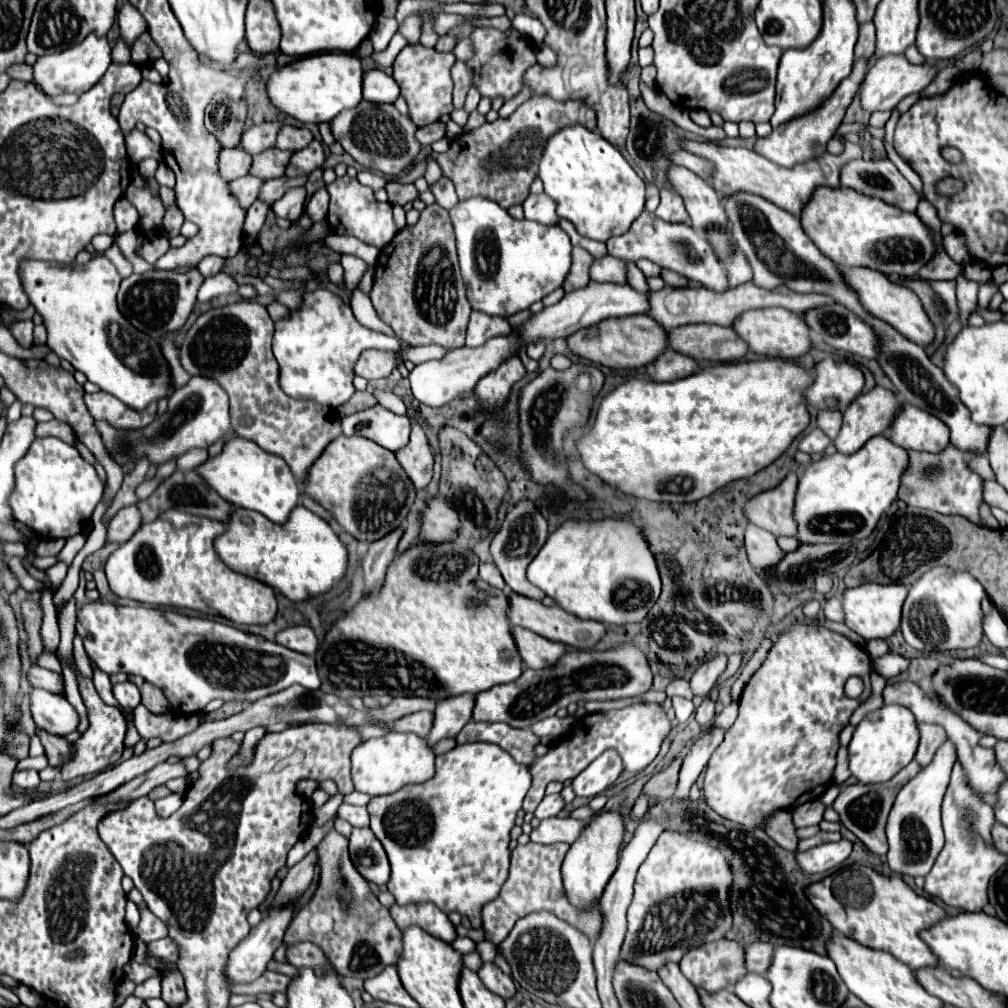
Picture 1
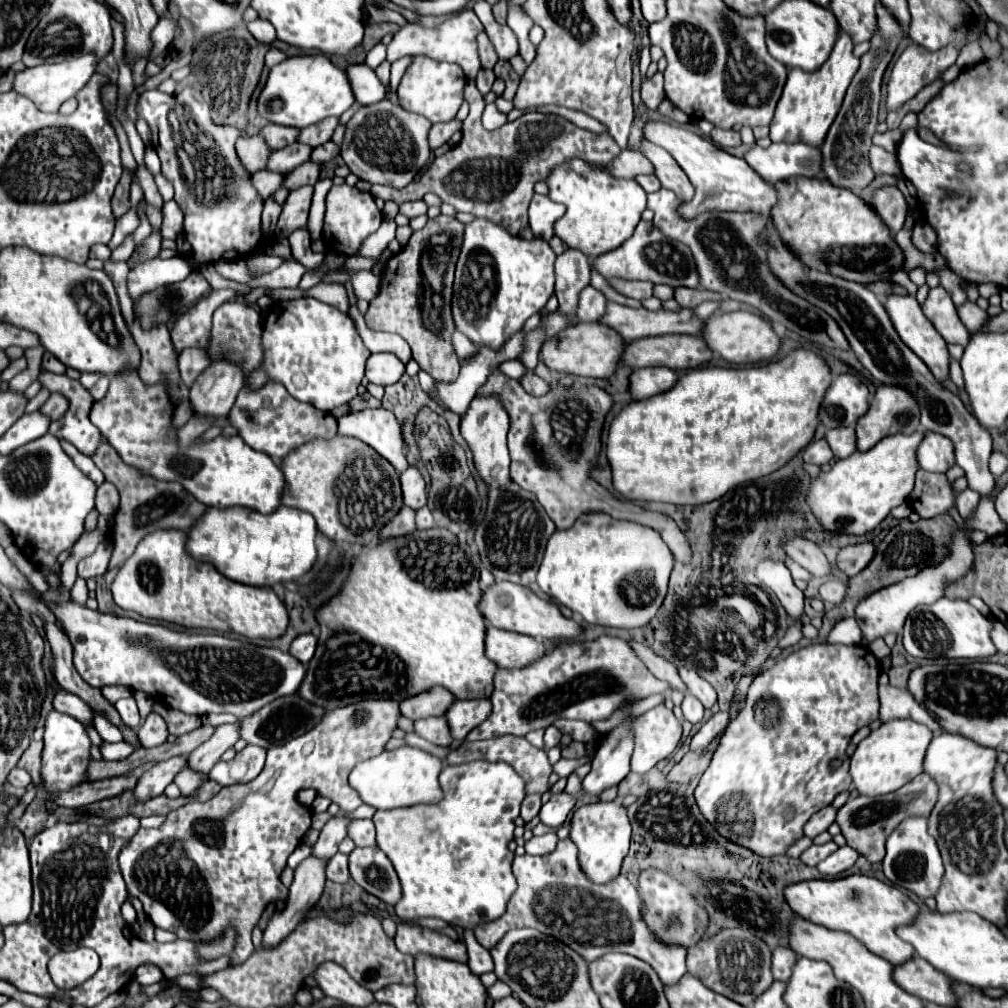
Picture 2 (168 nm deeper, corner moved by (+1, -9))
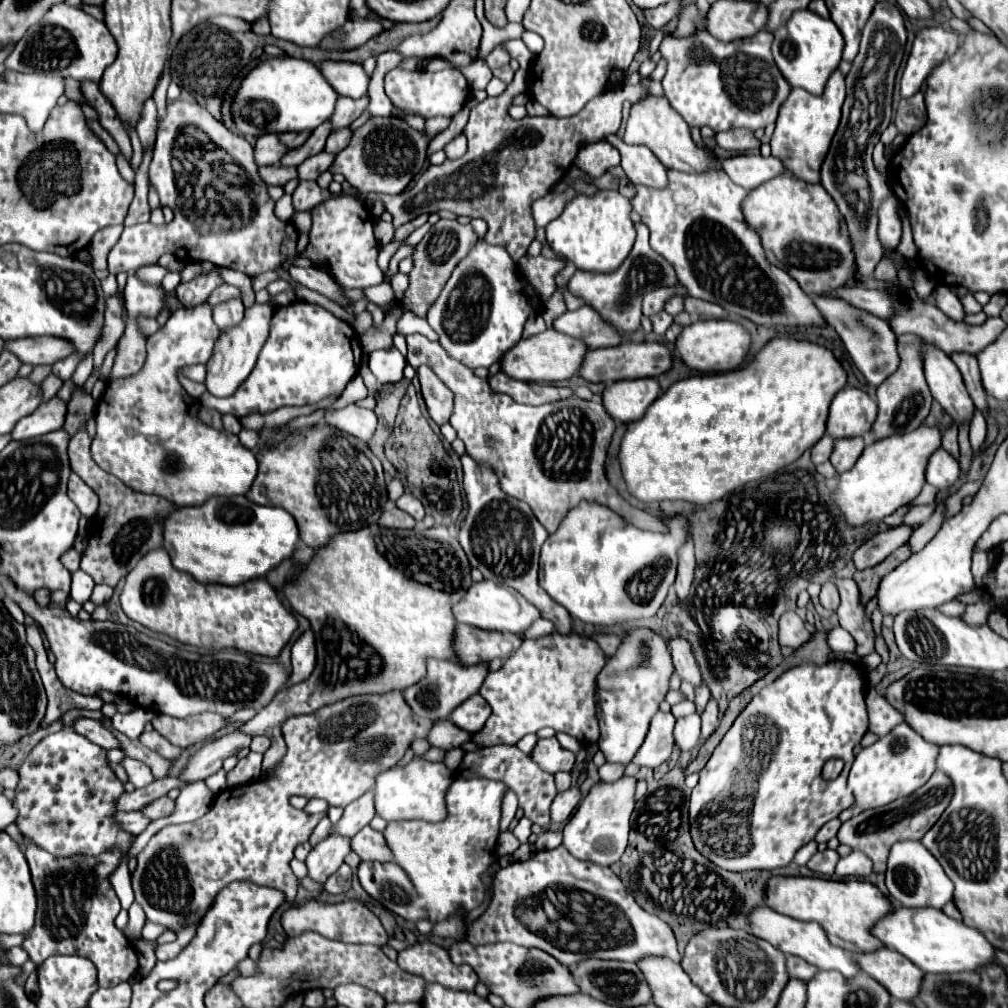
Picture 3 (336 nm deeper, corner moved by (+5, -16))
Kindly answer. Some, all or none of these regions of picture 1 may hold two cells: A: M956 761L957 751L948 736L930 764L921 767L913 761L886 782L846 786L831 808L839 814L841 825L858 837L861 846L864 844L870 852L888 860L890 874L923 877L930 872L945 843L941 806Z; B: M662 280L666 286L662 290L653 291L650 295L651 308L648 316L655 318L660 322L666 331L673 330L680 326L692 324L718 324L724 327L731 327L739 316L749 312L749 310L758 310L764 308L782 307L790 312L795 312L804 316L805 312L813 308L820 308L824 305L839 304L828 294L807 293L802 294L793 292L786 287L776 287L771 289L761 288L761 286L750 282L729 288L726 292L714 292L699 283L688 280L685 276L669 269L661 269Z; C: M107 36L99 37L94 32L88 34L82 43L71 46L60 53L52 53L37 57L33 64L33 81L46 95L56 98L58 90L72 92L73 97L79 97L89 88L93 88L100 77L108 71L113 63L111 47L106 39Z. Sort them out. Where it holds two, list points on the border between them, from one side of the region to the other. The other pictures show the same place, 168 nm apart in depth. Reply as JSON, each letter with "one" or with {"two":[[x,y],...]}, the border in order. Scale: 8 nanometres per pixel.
{"A":{"two":[[921,767],[897,791],[891,805],[884,827],[888,844],[885,858]]},"B":{"two":[[666,285],[680,287],[700,285]]},"C":"one"}

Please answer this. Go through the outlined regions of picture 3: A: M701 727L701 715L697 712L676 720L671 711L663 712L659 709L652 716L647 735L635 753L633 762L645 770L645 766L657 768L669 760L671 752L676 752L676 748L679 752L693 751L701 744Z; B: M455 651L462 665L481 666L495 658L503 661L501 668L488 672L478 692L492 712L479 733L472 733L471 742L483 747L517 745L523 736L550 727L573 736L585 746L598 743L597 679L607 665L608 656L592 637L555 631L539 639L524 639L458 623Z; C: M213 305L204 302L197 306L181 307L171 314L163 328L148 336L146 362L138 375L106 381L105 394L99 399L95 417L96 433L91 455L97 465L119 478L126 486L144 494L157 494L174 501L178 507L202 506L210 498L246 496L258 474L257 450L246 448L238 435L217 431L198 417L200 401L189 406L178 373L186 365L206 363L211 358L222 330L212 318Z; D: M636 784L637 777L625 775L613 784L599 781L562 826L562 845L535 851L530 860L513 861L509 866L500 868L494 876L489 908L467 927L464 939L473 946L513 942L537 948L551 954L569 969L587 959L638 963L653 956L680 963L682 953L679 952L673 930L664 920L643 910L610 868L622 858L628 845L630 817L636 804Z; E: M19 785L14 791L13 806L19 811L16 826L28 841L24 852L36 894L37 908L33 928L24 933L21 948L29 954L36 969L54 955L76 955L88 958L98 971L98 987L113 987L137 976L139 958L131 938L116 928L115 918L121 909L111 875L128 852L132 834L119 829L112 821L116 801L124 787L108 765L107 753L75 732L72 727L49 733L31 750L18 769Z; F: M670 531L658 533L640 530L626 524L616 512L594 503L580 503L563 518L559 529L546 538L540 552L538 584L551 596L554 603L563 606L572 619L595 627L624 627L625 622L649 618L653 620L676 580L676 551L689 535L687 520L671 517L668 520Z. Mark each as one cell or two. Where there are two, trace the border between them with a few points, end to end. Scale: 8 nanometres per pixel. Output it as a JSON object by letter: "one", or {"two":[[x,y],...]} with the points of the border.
{"A":{"two":[[676,720],[673,726],[673,739],[676,747]]},"B":{"two":[[524,639],[518,648],[503,661]]},"C":"one","D":{"two":[[562,844],[573,856],[579,859],[609,867]]},"E":{"two":[[28,842],[62,856],[80,852],[96,854],[116,844],[124,853]]},"F":"one"}

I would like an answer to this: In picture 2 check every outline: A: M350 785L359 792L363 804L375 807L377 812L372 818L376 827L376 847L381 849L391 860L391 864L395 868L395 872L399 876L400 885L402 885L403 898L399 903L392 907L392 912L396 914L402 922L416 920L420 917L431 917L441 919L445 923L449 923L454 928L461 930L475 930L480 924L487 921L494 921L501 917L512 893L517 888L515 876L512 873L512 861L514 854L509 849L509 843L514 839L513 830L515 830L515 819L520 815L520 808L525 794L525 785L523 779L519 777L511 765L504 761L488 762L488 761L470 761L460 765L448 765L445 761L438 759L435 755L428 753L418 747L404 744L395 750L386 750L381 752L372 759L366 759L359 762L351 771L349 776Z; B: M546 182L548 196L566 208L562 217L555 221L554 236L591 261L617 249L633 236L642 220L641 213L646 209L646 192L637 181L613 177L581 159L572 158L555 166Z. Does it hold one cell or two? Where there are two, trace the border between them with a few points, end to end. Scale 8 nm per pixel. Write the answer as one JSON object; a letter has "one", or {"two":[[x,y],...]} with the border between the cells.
{"A":{"two":[[445,764],[437,778],[443,796],[436,802],[377,810]]},"B":"one"}

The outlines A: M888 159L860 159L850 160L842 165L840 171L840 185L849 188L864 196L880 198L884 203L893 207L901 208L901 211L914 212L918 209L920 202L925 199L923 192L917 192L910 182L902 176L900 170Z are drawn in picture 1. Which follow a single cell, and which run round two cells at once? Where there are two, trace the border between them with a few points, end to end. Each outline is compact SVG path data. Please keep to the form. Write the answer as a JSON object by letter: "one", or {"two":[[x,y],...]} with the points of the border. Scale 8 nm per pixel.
{"A":"one"}

